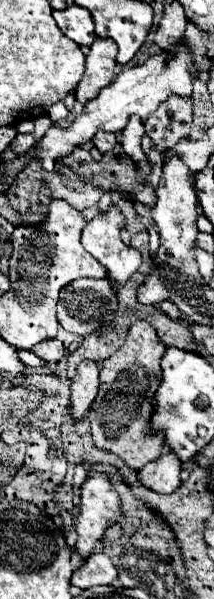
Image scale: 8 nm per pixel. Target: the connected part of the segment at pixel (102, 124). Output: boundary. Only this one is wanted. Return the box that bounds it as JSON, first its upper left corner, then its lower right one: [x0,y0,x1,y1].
[21,42,193,172]

